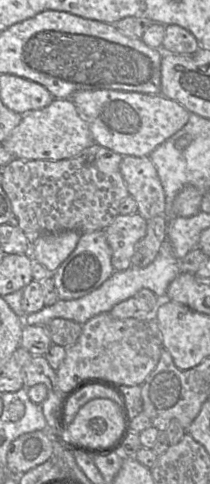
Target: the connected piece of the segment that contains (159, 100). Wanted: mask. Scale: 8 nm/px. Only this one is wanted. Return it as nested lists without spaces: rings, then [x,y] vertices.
[[[113,89],[80,90],[70,99],[85,119],[95,143],[122,156],[149,156],[159,145],[183,128],[190,112],[162,94]]]

